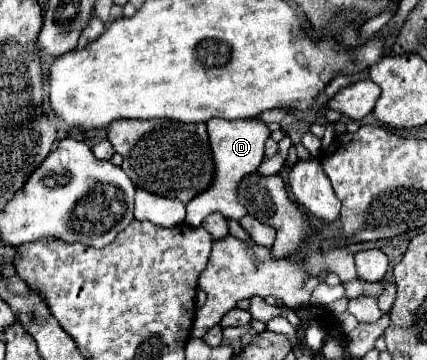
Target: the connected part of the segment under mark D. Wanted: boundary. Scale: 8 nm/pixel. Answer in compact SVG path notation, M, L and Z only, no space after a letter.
M251 118L251 120L239 120L239 122L219 122L219 120L209 120L207 122L207 132L209 132L209 142L211 142L211 150L213 150L213 160L215 160L215 182L211 184L209 190L205 190L203 194L197 194L195 200L191 200L187 204L187 226L197 228L201 226L203 218L213 214L213 212L221 212L225 218L231 220L241 220L247 210L243 204L239 204L237 200L237 184L241 182L243 176L253 174L261 160L263 160L263 148L265 148L265 140L271 136L267 124L259 118Z

